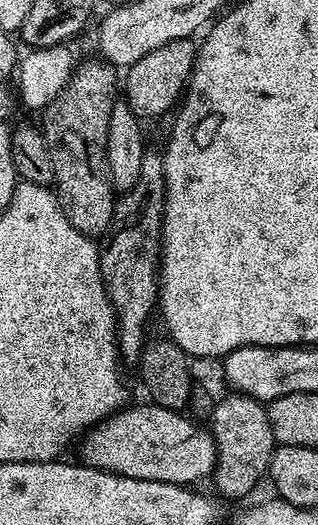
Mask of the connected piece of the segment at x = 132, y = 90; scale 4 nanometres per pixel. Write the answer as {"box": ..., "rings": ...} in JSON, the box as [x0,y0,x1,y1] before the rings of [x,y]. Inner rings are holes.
{"box":[122,37,197,117],"rings":[[[192,37],[174,39],[174,43],[165,43],[163,47],[150,51],[150,55],[142,55],[138,63],[127,66],[128,78],[122,81],[122,97],[137,117],[160,117],[163,113],[171,114],[177,108],[188,84],[188,76],[192,73],[192,65],[196,62],[197,48]]]}

